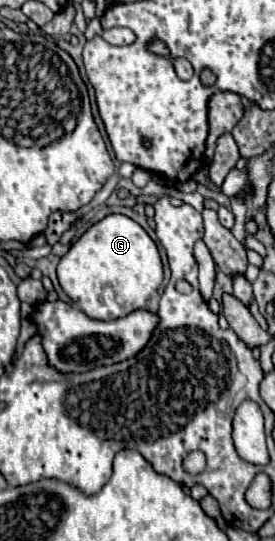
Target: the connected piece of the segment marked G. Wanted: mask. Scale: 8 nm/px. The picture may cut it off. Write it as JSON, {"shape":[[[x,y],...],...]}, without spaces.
{"shape":[[[110,214],[104,220],[96,222],[88,232],[84,232],[80,240],[74,242],[72,248],[62,256],[58,264],[58,280],[68,298],[86,316],[94,320],[114,320],[146,306],[148,298],[162,284],[162,262],[154,240],[146,234],[146,230],[140,224],[136,224],[132,218],[124,214]]]}

